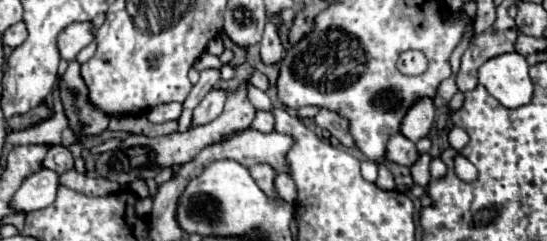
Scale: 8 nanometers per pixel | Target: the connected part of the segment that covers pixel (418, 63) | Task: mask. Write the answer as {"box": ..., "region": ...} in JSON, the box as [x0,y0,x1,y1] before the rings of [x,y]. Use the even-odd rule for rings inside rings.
{"box":[397,50,427,76],"region":[[[410,50],[401,54],[397,68],[405,74],[405,76],[419,76],[427,70],[427,56],[423,56],[423,52],[410,53]]]}

